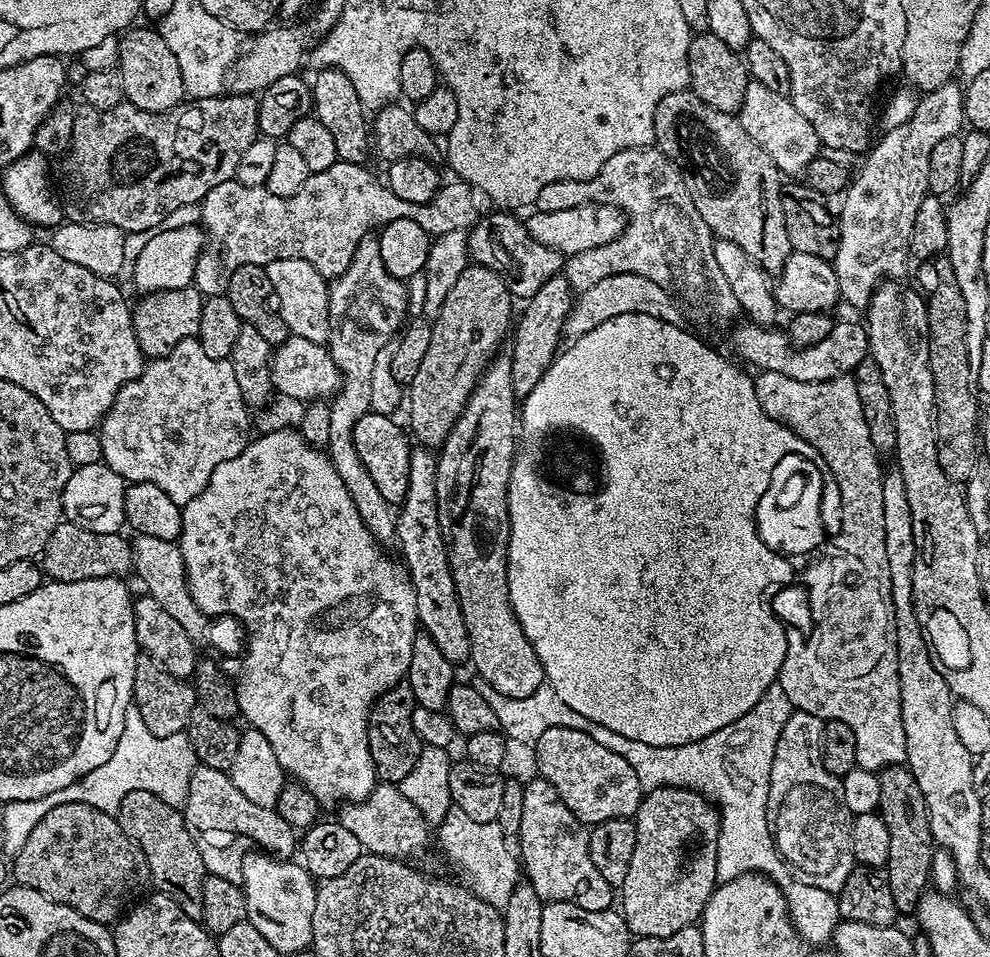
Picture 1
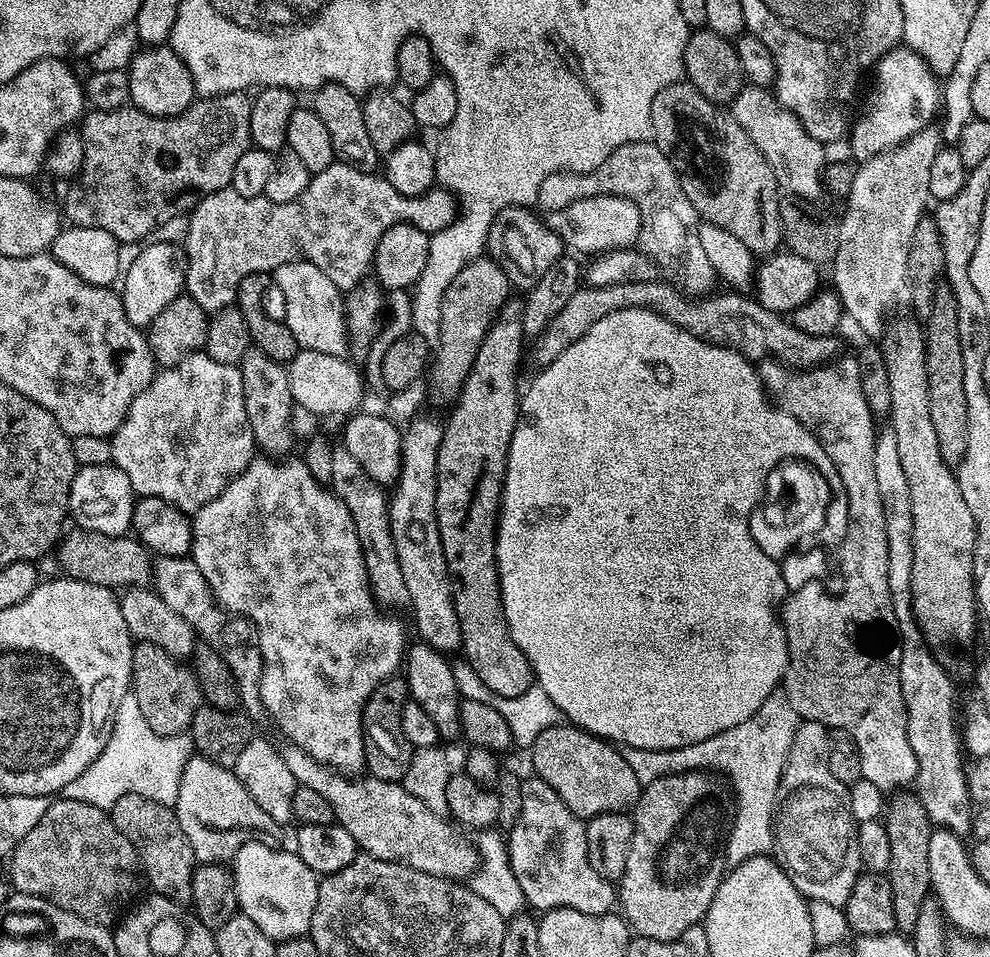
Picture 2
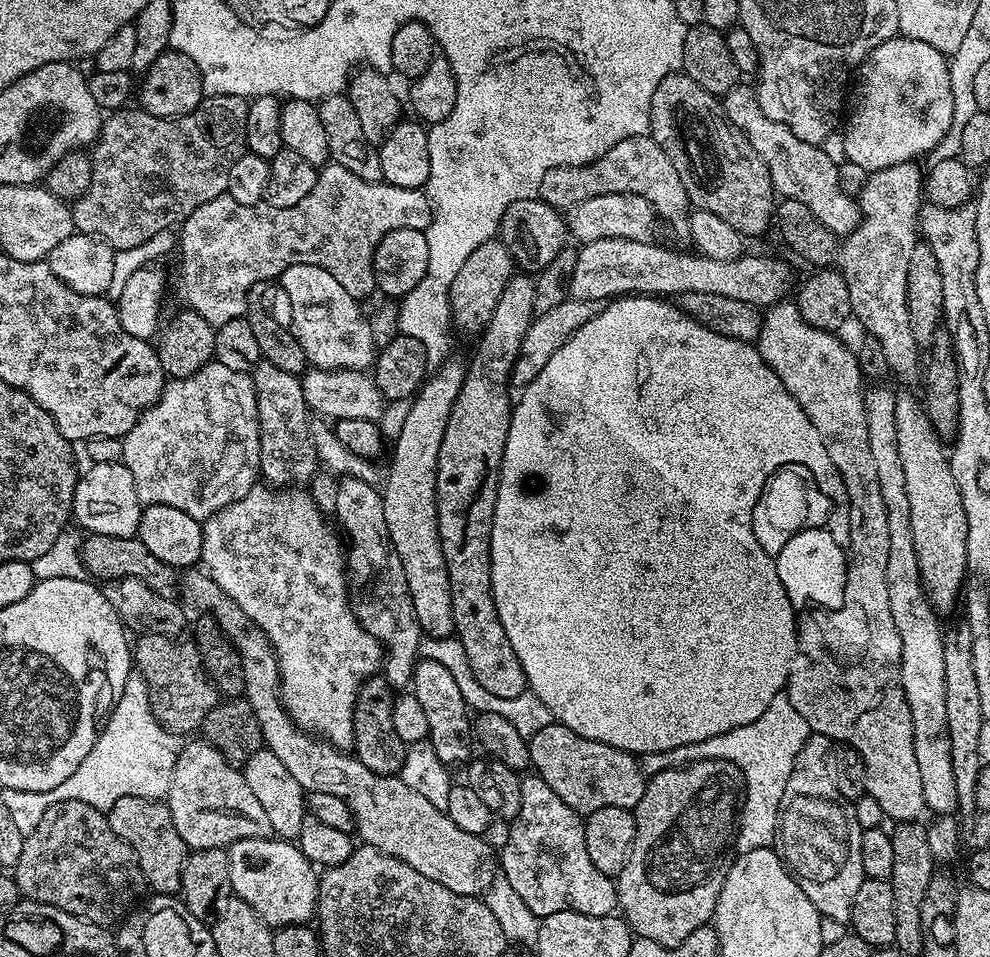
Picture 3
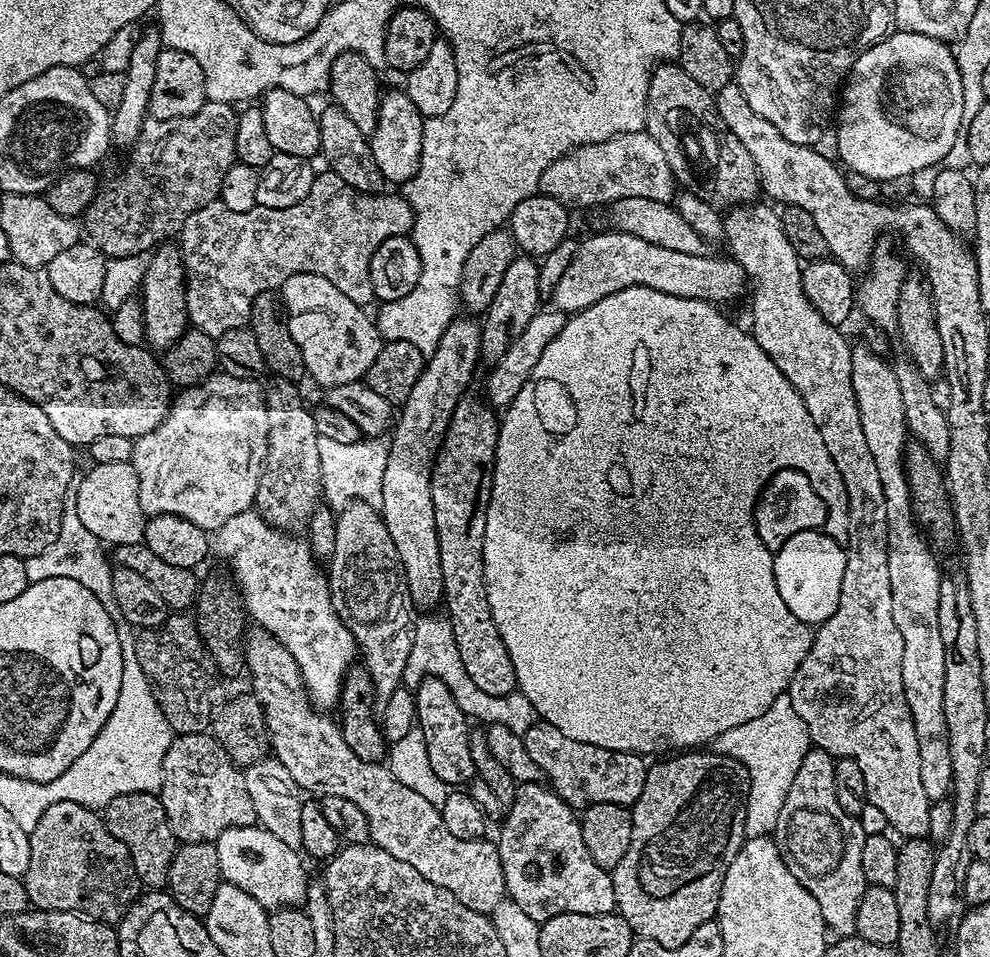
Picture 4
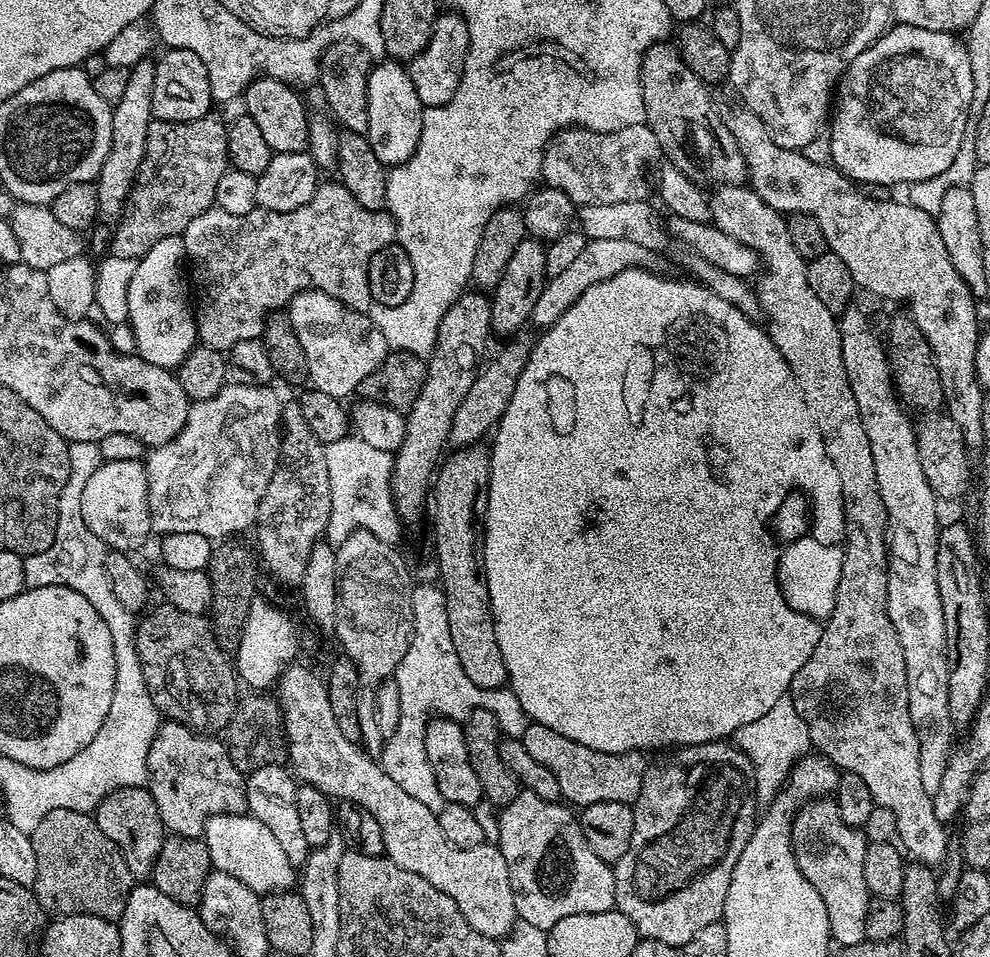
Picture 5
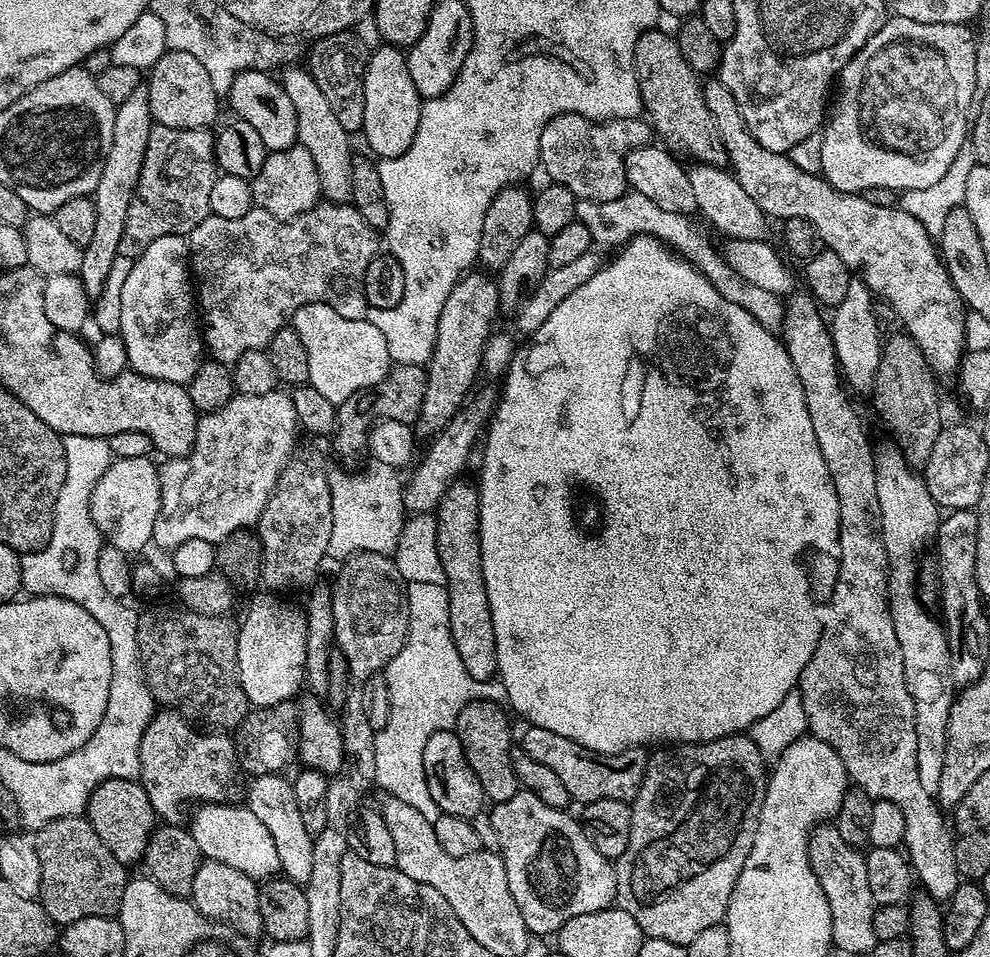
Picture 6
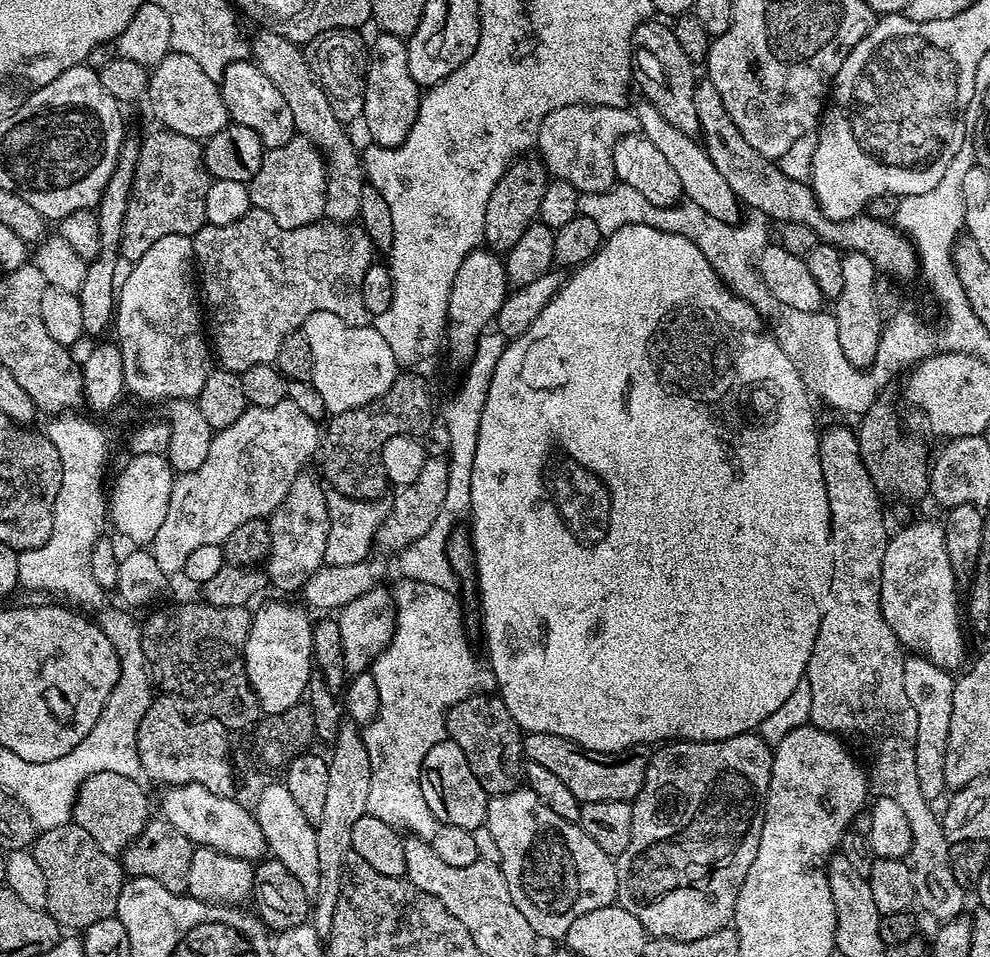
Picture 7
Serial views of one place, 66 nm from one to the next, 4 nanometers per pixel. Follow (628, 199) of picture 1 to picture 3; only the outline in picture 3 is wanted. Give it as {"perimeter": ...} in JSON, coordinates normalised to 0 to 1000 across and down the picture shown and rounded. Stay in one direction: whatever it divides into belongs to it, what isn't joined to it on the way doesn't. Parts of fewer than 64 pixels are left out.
{"perimeter":[[[658,141],[632,144],[624,148],[624,153],[612,157],[608,165],[595,171],[555,176],[552,186],[547,186],[545,191],[544,208],[551,209],[558,217],[573,219],[592,207],[617,201],[651,205],[670,233],[672,230],[679,238],[694,239],[697,210],[693,194],[689,194],[689,186],[685,186],[681,169],[673,165],[669,153],[665,153],[665,148]]]}

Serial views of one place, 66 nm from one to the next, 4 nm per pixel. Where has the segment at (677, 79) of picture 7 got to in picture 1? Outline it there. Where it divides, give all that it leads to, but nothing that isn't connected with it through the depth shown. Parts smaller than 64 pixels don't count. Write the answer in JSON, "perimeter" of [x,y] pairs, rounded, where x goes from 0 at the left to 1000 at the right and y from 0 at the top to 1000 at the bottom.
{"perimeter":[[[692,94],[673,98],[673,102],[665,107],[665,115],[661,115],[661,140],[662,154],[672,159],[691,181],[693,199],[697,199],[697,207],[701,207],[701,215],[705,215],[705,224],[709,224],[709,232],[717,236],[720,248],[749,257],[758,270],[774,281],[791,280],[800,258],[794,245],[794,228],[790,224],[790,182],[778,161],[774,161],[754,136],[749,136],[746,124],[738,117],[713,111],[702,96]]]}

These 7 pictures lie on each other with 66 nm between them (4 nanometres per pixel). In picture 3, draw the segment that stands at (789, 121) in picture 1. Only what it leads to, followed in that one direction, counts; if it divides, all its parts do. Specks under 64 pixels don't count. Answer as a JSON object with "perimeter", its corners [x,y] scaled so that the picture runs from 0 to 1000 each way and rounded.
{"perimeter":[[[744,88],[729,101],[729,117],[735,129],[754,143],[766,162],[772,164],[781,197],[791,208],[810,211],[810,215],[815,215],[818,224],[822,224],[822,228],[826,228],[830,236],[837,238],[845,249],[856,248],[869,234],[869,215],[851,201],[845,168],[840,168],[829,152],[810,148],[810,144],[798,140],[793,130],[774,123],[770,111],[764,106],[763,91],[756,89],[755,92],[754,88]]]}

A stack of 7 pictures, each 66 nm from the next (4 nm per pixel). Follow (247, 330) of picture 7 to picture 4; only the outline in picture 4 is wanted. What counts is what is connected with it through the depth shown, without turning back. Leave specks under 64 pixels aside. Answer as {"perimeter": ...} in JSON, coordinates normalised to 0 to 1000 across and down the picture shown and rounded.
{"perimeter":[[[327,178],[327,181],[324,179],[320,183],[319,188],[313,194],[313,203],[309,203],[309,207],[305,207],[305,211],[301,211],[297,215],[289,215],[288,217],[265,217],[260,215],[247,222],[237,222],[236,219],[228,219],[226,213],[215,211],[204,215],[204,219],[196,219],[196,224],[192,224],[192,228],[188,228],[188,232],[183,236],[180,243],[180,258],[182,260],[182,269],[186,271],[186,287],[190,299],[188,303],[188,320],[190,321],[191,340],[196,343],[202,343],[216,353],[228,349],[230,345],[240,345],[247,342],[254,335],[255,318],[261,311],[261,307],[266,305],[278,306],[280,303],[286,302],[289,290],[293,290],[302,284],[316,284],[333,295],[337,295],[337,299],[341,299],[341,303],[345,303],[345,307],[349,307],[349,311],[354,311],[354,316],[365,320],[372,320],[372,317],[377,317],[376,296],[372,285],[374,282],[374,270],[378,265],[378,261],[382,261],[382,257],[386,257],[386,253],[390,253],[390,249],[413,246],[418,229],[416,216],[412,214],[412,210],[408,208],[407,204],[388,204],[358,199],[358,194],[345,190],[345,186],[341,186],[341,182],[337,182],[334,178]]]}

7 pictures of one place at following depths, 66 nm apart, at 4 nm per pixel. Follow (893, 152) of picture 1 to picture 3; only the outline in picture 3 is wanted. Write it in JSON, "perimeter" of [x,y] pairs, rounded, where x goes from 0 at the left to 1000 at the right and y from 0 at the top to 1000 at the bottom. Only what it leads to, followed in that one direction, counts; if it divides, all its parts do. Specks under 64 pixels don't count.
{"perimeter":[[[925,169],[899,173],[895,178],[880,181],[874,196],[867,206],[869,215],[869,234],[862,242],[857,243],[851,255],[846,269],[847,279],[855,290],[855,303],[859,303],[859,320],[861,330],[869,333],[869,339],[876,350],[887,353],[891,357],[891,370],[895,370],[898,390],[906,393],[913,401],[928,402],[931,397],[931,365],[923,357],[919,349],[919,328],[915,324],[917,310],[917,283],[919,282],[919,265],[923,265],[923,257],[927,253],[927,231],[933,204],[934,181],[929,180],[930,172]]]}

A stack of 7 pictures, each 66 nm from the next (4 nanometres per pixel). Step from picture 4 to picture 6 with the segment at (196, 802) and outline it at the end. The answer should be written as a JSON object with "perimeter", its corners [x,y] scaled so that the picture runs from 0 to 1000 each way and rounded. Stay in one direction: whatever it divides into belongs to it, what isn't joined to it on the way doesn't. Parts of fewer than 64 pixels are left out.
{"perimeter":[[[159,743],[143,767],[141,781],[141,820],[152,834],[152,842],[166,859],[183,855],[182,843],[198,836],[202,840],[241,841],[248,823],[242,820],[244,804],[238,797],[235,770],[221,764],[197,765],[195,758],[181,744]]]}

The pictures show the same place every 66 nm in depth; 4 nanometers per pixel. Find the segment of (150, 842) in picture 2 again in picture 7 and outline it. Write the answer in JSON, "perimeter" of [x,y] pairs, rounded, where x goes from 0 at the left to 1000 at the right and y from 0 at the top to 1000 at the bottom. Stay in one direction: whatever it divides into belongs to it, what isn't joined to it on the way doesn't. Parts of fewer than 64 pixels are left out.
{"perimeter":[[[91,809],[77,831],[73,843],[73,857],[99,880],[99,888],[121,897],[125,889],[137,879],[139,871],[149,862],[149,832],[140,814],[127,809]]]}

